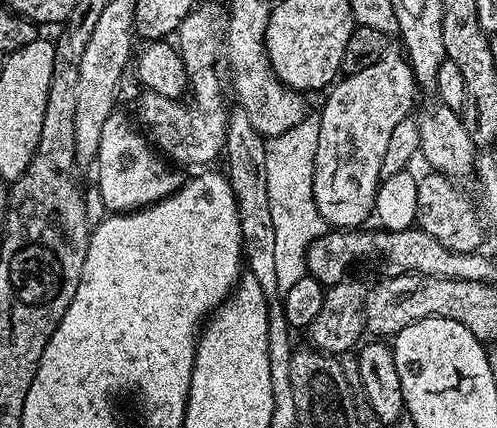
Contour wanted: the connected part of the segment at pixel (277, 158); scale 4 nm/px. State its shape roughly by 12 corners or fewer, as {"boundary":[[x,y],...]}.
{"boundary":[[320,121],[268,139],[274,230],[297,234],[317,207]]}

